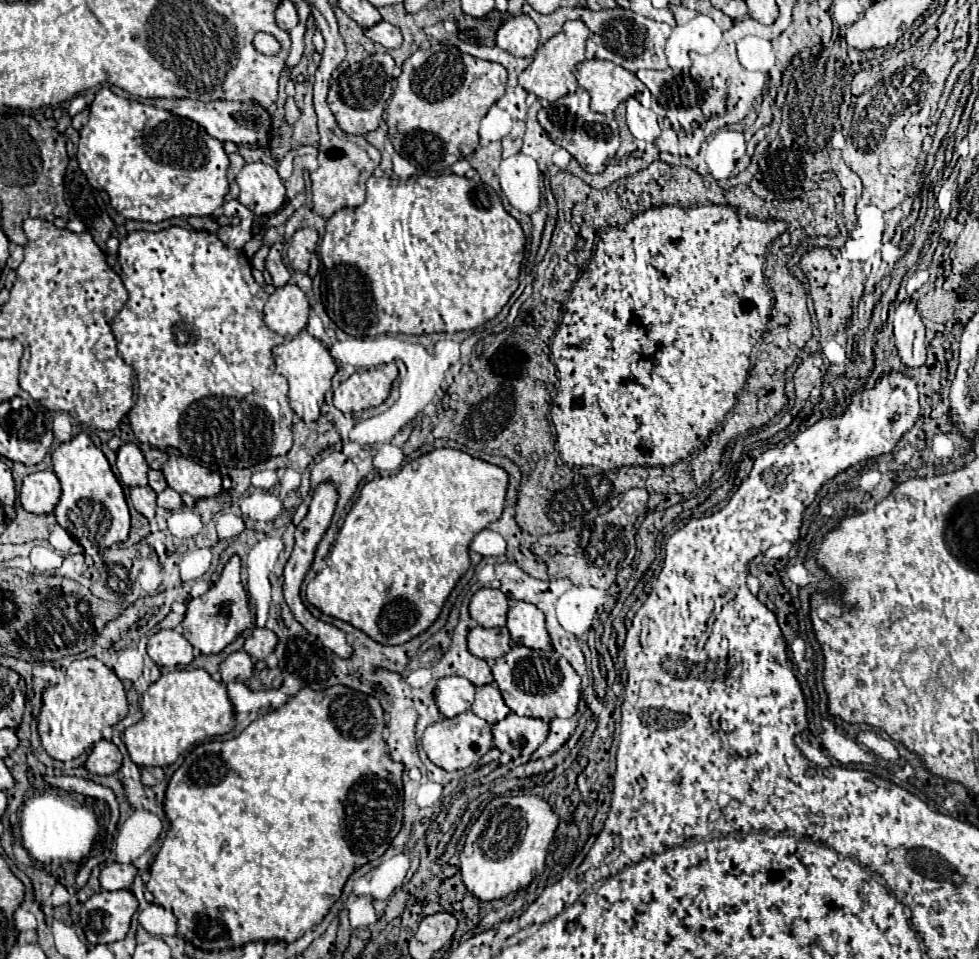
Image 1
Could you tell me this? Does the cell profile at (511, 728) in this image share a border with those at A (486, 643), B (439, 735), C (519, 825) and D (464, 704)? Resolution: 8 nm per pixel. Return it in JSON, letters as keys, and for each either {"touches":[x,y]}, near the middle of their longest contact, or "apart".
{"A":"apart","B":{"touches":[492,736]},"C":"apart","D":"apart"}

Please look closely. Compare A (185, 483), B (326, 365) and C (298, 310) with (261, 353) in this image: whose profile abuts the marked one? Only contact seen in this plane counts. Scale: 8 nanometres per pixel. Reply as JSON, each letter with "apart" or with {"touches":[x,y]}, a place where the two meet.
{"A":{"touches":[199,463]},"B":{"touches":[284,377]},"C":{"touches":[267,325]}}

